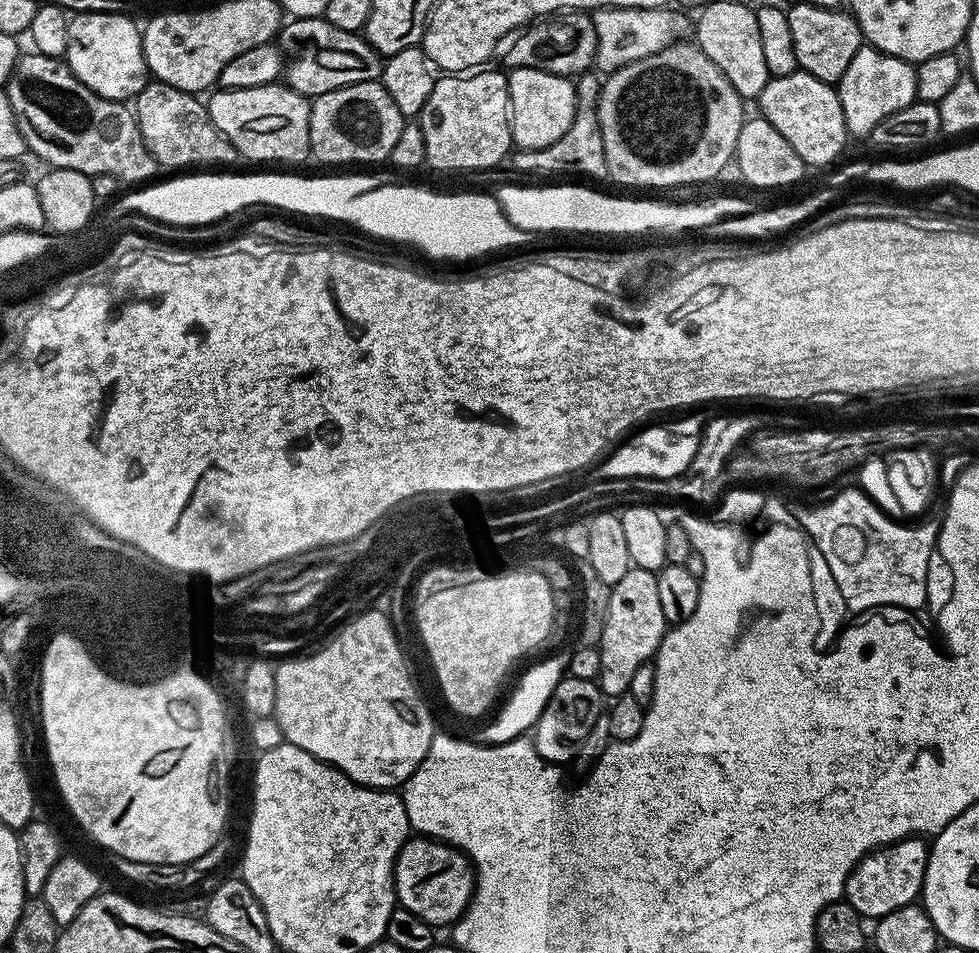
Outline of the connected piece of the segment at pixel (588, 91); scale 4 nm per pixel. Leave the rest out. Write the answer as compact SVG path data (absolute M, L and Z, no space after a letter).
M581 75L575 81L576 117L574 122L570 122L570 130L566 130L566 134L562 134L562 138L558 138L558 142L554 142L548 148L539 148L533 152L517 151L511 157L513 166L520 172L581 172L584 176L601 175L605 171L604 152L600 123L596 113L601 83L599 75Z

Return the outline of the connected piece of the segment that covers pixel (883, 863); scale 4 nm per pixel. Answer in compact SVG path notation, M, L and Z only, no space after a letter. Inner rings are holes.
M909 838L900 840L897 844L887 844L885 848L878 848L874 852L868 853L856 863L856 868L846 882L844 896L847 904L854 906L854 910L858 910L865 918L879 918L890 914L890 910L898 910L902 906L913 903L921 895L924 887L928 850L929 845L923 839Z

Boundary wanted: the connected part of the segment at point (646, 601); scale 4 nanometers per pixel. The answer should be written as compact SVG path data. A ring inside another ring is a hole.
M633 566L622 582L611 585L612 593L606 610L606 622L599 642L602 666L598 687L605 697L625 695L636 680L640 667L655 657L664 640L666 621L658 599L656 573Z

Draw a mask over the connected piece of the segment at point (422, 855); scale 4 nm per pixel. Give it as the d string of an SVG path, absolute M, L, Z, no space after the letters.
M416 834L404 841L396 856L394 883L399 907L414 913L428 925L451 926L472 901L474 869L471 860L451 844Z

